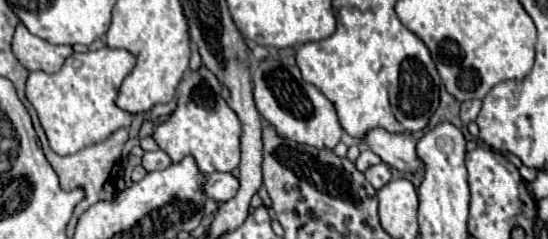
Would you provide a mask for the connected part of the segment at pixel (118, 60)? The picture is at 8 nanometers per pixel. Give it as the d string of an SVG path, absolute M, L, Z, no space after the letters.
M100 48L96 52L72 54L60 72L30 72L26 80L26 98L36 108L50 148L60 154L76 154L80 148L106 140L114 130L130 126L132 116L120 110L114 100L126 74L134 68L134 56L126 50Z

